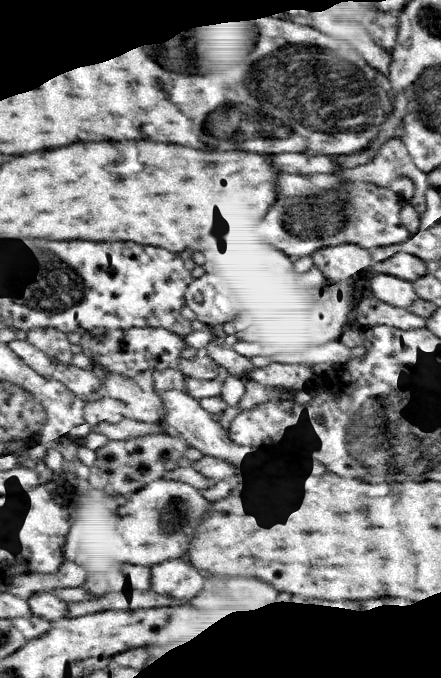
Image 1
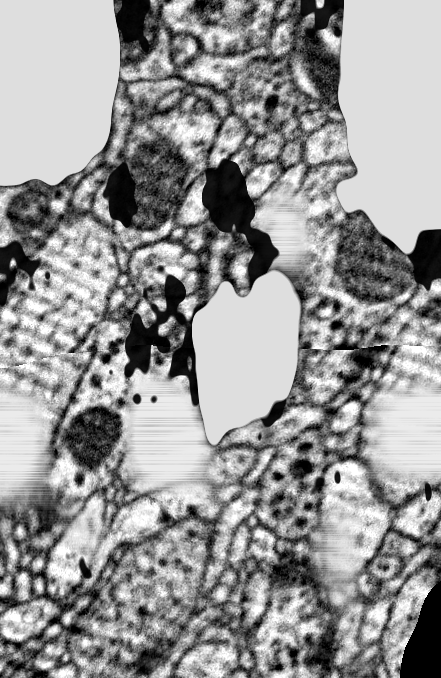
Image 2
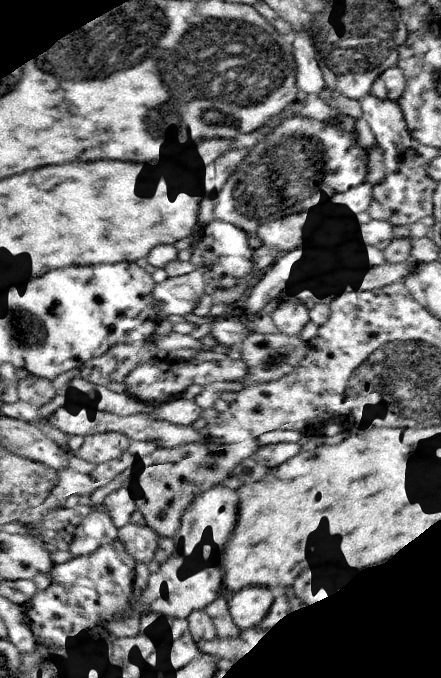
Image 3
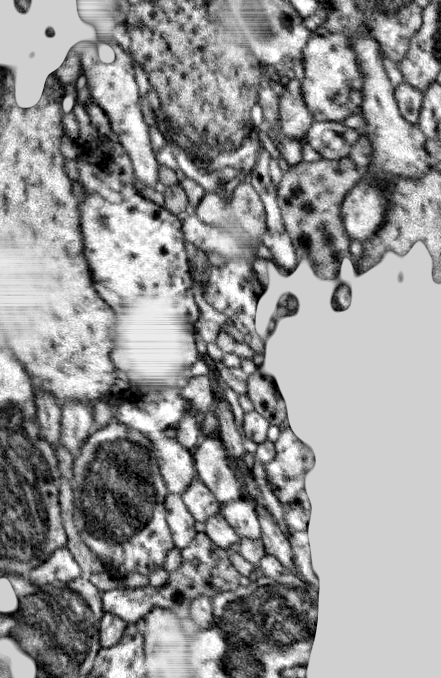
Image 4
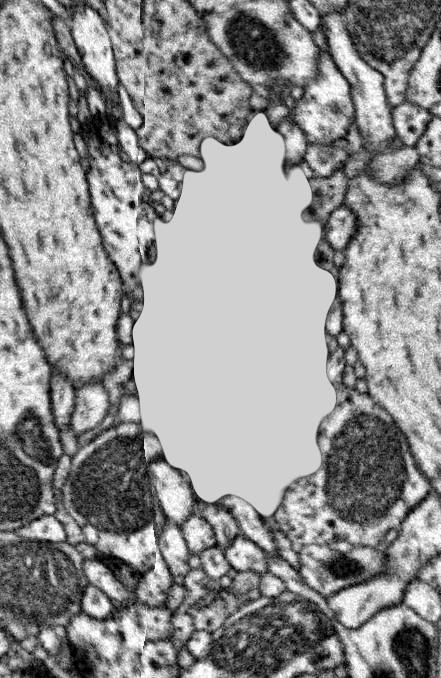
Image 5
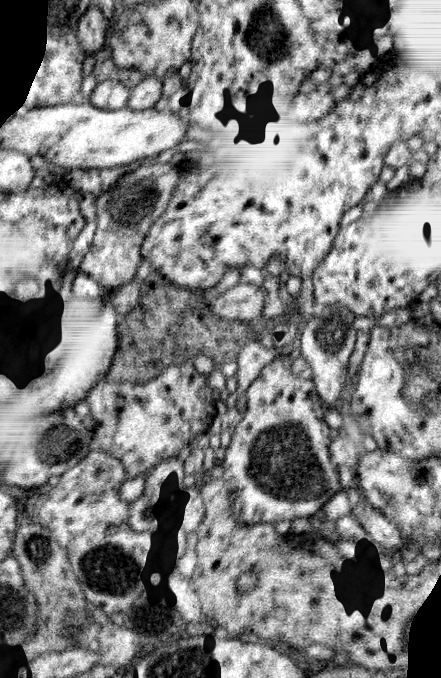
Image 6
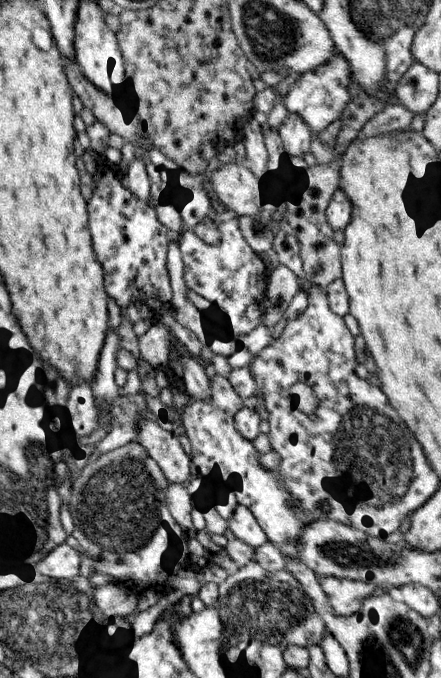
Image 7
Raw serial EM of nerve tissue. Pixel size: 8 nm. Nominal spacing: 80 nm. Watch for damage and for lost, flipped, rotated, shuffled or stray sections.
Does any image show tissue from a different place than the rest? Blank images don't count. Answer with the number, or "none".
6

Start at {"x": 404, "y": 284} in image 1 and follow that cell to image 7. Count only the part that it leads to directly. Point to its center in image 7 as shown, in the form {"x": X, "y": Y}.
{"x": 241, "y": 523}

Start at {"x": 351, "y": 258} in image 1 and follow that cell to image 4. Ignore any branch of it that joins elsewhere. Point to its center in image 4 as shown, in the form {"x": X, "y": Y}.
{"x": 174, "y": 465}

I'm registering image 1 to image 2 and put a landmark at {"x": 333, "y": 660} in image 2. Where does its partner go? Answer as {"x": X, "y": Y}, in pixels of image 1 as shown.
{"x": 8, "y": 583}

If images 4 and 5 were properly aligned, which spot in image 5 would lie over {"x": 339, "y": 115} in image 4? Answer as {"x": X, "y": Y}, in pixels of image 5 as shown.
{"x": 336, "y": 134}

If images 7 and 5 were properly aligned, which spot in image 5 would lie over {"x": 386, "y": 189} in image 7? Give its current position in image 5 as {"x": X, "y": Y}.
{"x": 385, "y": 206}

